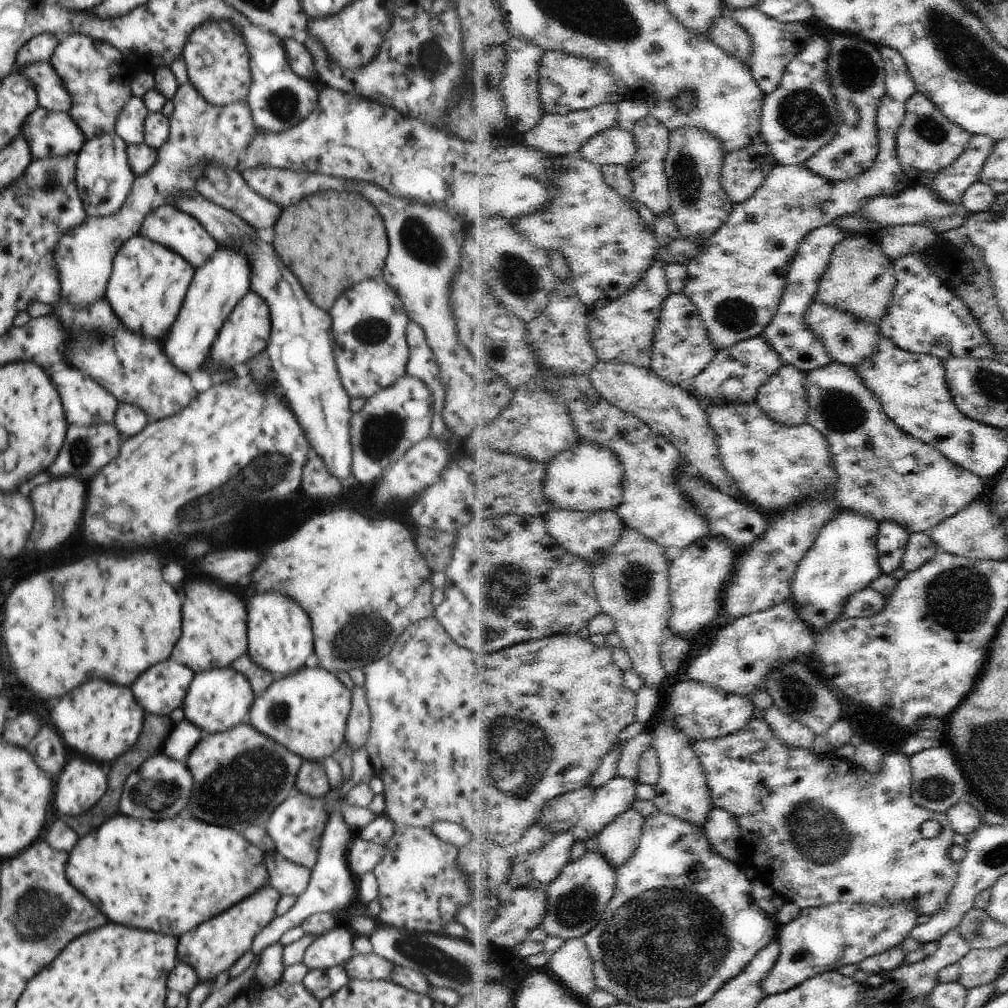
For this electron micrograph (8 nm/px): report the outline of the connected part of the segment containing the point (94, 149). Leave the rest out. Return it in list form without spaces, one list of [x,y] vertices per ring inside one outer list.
[[[114,131],[86,139],[77,154],[75,170],[76,187],[86,215],[98,219],[116,214],[120,210],[120,206],[129,198],[136,178],[129,166],[127,145]]]

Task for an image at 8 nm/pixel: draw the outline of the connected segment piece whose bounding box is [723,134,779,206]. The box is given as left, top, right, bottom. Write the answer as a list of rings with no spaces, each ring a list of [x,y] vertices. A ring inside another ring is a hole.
[[[762,134],[749,148],[728,153],[723,169],[723,185],[732,203],[736,206],[753,198],[778,165]]]

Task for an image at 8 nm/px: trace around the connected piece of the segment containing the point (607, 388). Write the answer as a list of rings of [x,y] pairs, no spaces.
[[[599,360],[591,371],[590,378],[603,398],[621,407],[627,414],[642,420],[654,433],[665,435],[670,442],[680,448],[694,470],[706,476],[716,488],[742,501],[747,500],[719,458],[719,437],[711,426],[705,405],[688,389],[662,379],[650,367],[638,367],[619,361]]]

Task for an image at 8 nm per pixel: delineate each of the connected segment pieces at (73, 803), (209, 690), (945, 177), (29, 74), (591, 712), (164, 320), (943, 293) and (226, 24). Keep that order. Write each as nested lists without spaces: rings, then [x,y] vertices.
[[[72,758],[64,766],[54,782],[54,807],[60,816],[86,814],[102,799],[109,786],[107,768],[84,758]]]
[[[230,667],[210,668],[208,671],[196,673],[189,692],[182,704],[185,717],[204,734],[218,733],[248,722],[249,711],[255,695],[248,679],[244,674]]]
[[[974,135],[965,153],[952,162],[939,176],[929,183],[930,188],[944,203],[960,207],[970,186],[978,181],[982,168],[993,154],[996,141],[985,135]]]
[[[50,61],[29,63],[16,72],[33,85],[41,108],[47,112],[68,113],[71,110],[73,99]]]
[[[433,616],[410,624],[402,632],[391,652],[370,662],[363,672],[363,688],[371,717],[365,748],[373,767],[373,774],[382,779],[385,786],[385,792],[380,797],[385,804],[384,814],[395,825],[396,830],[410,827],[431,829],[436,822],[452,820],[454,823],[460,822],[472,836],[486,838],[490,846],[517,846],[539,822],[550,801],[591,786],[593,777],[619,744],[620,736],[637,722],[638,693],[628,687],[627,672],[617,664],[613,648],[598,648],[589,639],[584,639],[578,634],[560,634],[543,640],[521,643],[496,653],[478,653],[457,646]]]
[[[134,236],[130,242],[126,242],[126,246],[122,246],[122,250],[118,250],[114,258],[106,298],[126,328],[144,338],[148,336],[162,340],[180,312],[192,276],[194,268],[182,256],[156,242],[150,242],[148,238]]]
[[[924,251],[895,260],[899,284],[893,308],[880,323],[883,335],[891,337],[905,350],[936,355],[940,361],[964,356],[997,361],[997,352],[982,331],[976,314],[931,271],[923,257]]]
[[[211,21],[195,29],[181,56],[190,85],[208,105],[224,107],[247,99],[251,84],[248,50],[241,33],[229,21]]]

